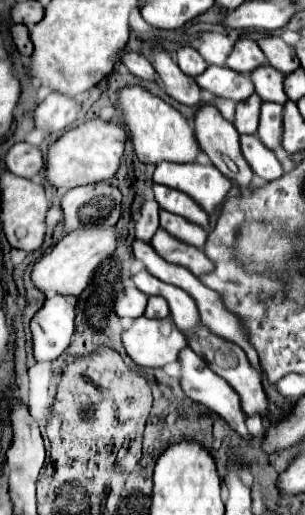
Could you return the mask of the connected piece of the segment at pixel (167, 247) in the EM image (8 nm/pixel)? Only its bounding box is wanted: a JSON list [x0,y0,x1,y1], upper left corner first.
[151,229,213,275]

